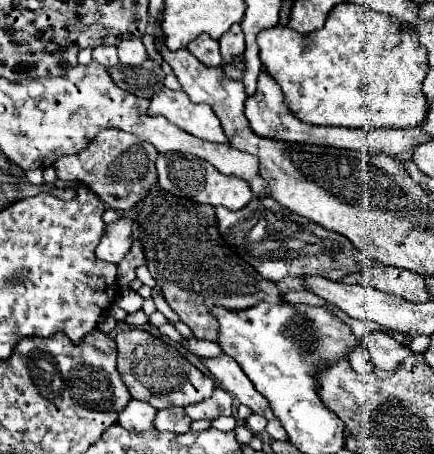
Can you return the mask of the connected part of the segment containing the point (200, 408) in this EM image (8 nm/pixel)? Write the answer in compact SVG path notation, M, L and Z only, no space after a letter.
M217 387L209 399L189 405L185 411L191 419L215 419L219 415L231 415L231 401L231 395Z

